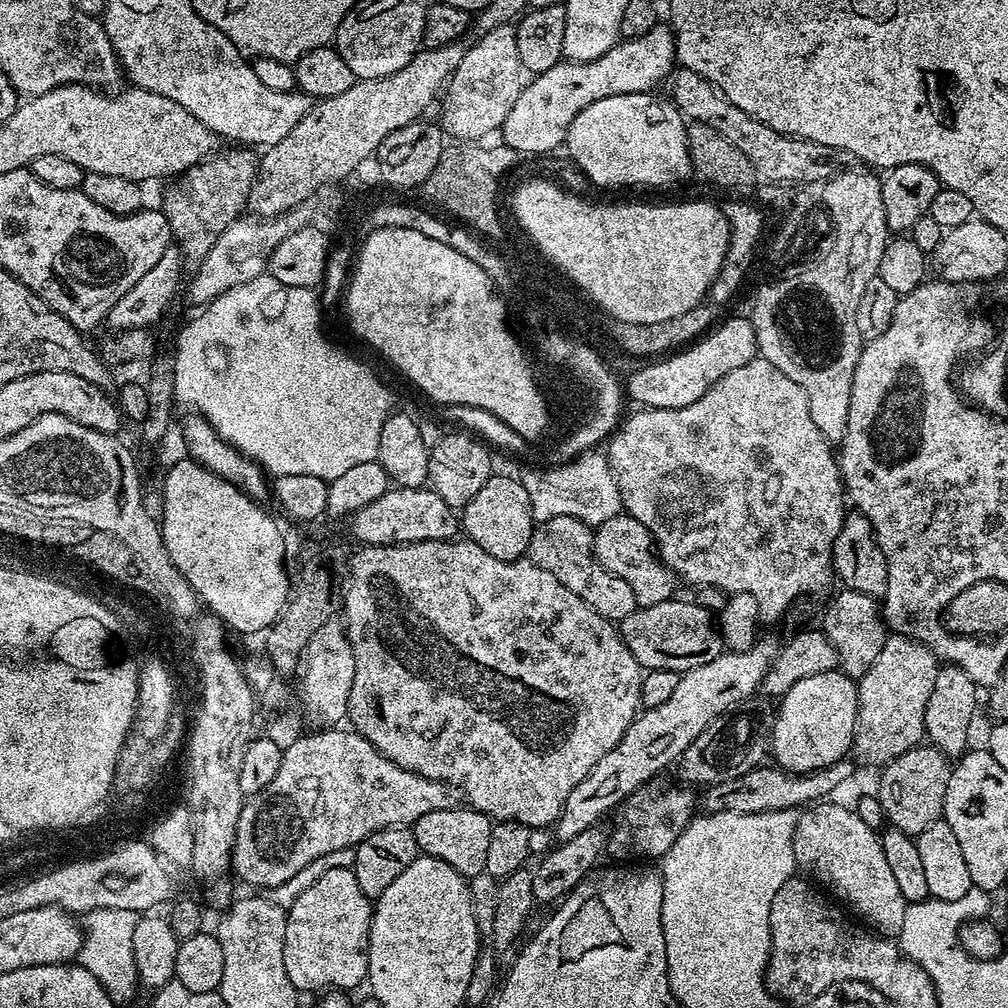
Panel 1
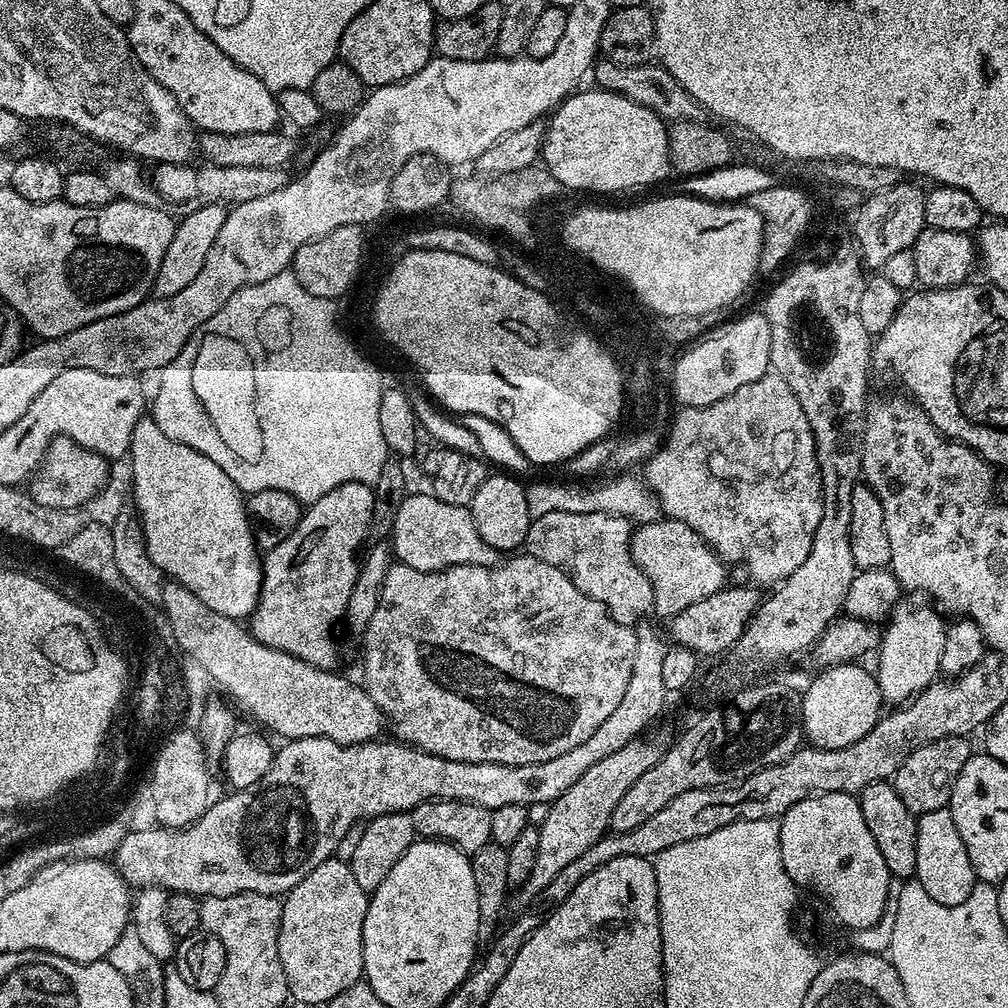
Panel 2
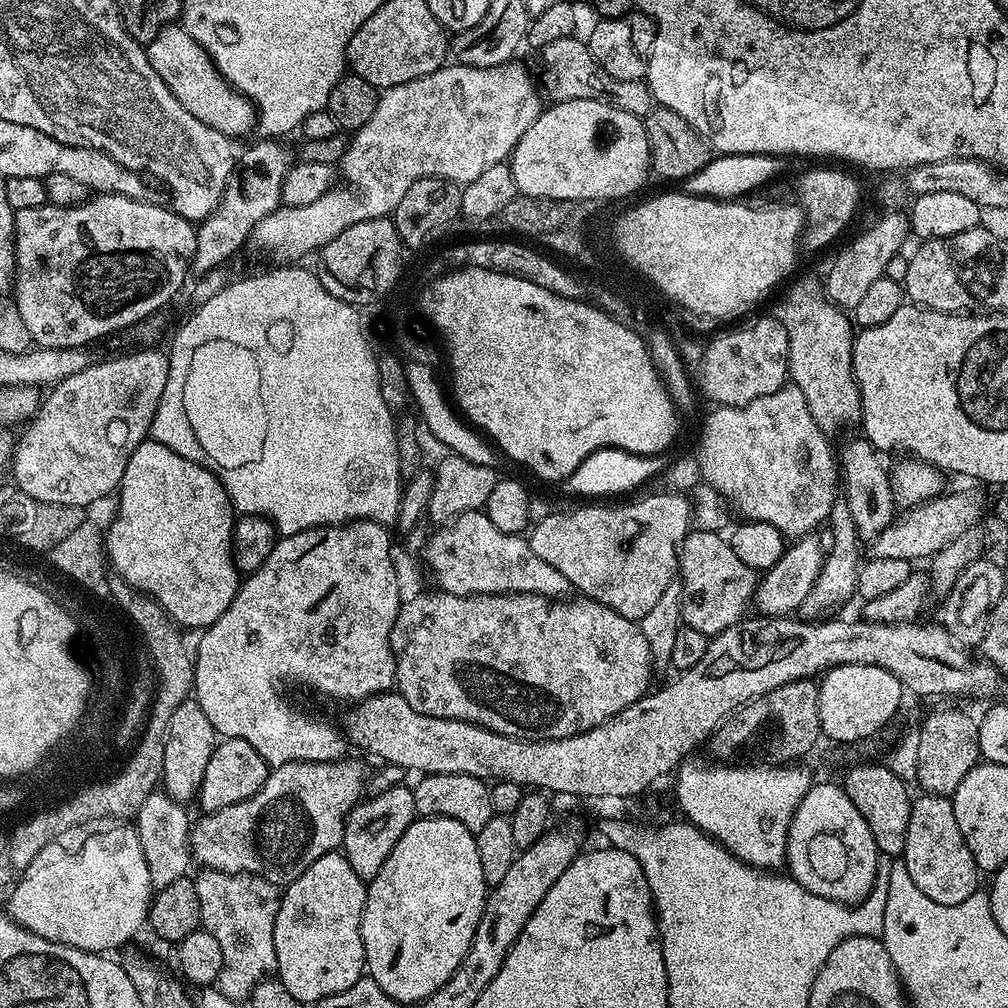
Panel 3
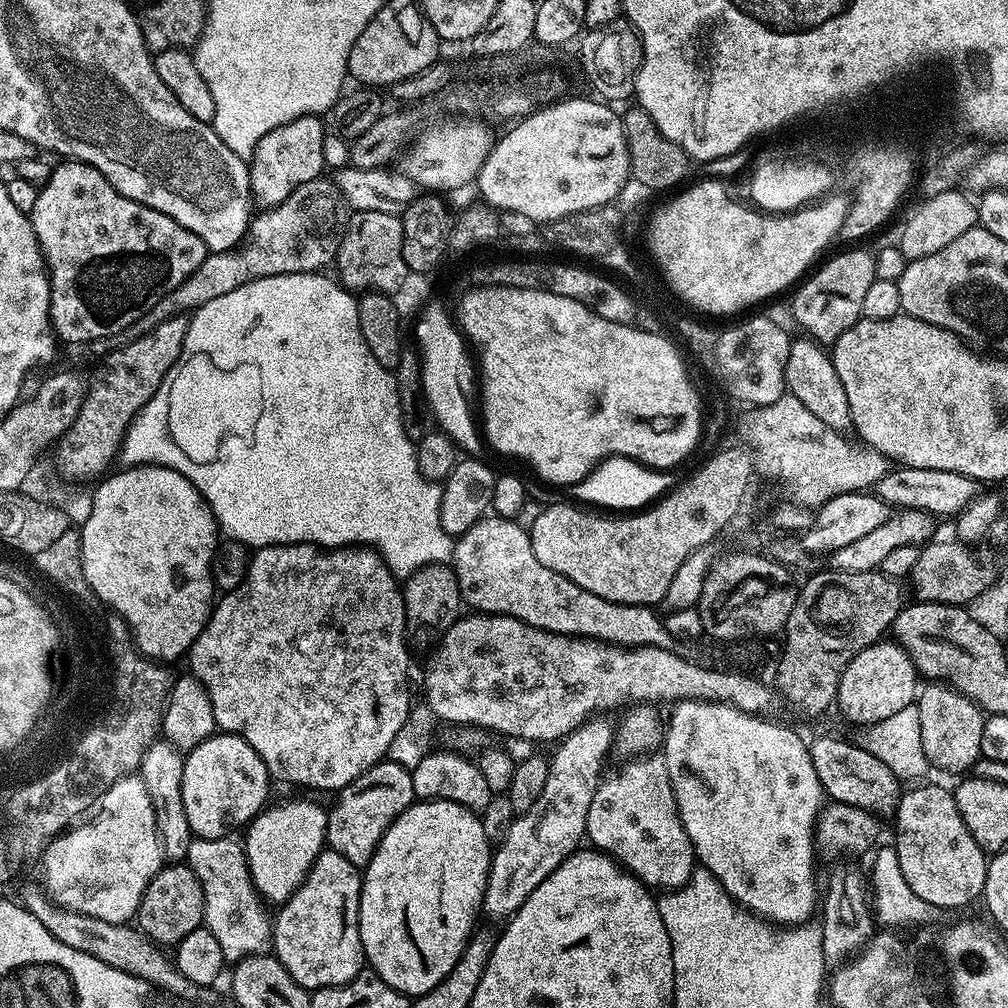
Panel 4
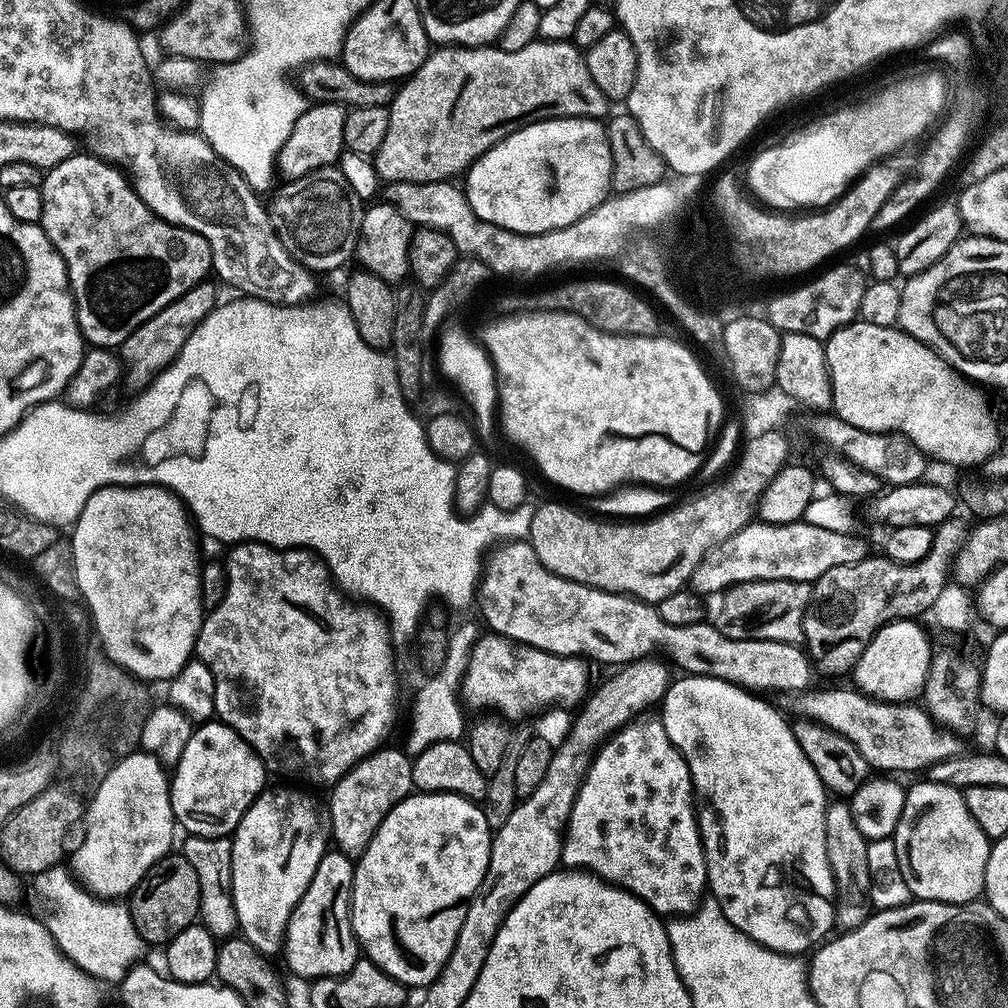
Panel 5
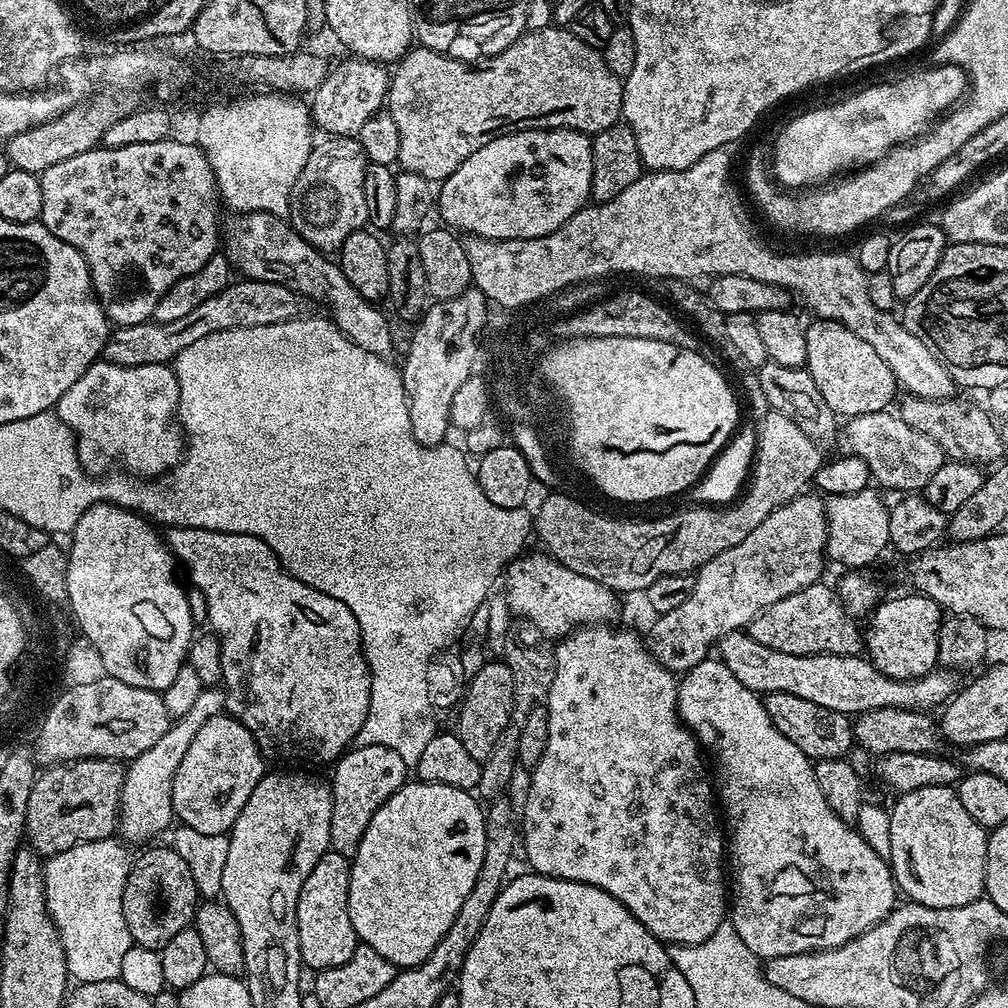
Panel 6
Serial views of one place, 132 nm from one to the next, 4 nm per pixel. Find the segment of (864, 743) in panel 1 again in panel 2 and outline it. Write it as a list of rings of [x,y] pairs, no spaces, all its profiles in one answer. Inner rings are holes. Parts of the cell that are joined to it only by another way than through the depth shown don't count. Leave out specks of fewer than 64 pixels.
[[[916,594],[903,597],[889,613],[889,624],[881,633],[876,651],[878,662],[874,667],[880,696],[885,703],[905,703],[937,679],[945,642],[946,622],[942,619],[941,613],[929,601]]]

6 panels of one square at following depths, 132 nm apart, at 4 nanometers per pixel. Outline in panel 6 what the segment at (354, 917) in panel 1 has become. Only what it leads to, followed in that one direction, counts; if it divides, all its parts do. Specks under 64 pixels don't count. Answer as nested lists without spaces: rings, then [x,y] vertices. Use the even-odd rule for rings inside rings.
[[[326,851],[322,858],[318,858],[318,866],[310,870],[310,878],[306,878],[304,888],[300,891],[296,907],[300,959],[307,967],[309,964],[312,970],[342,966],[342,962],[350,962],[350,954],[354,954],[358,941],[348,909],[351,873],[349,857]]]

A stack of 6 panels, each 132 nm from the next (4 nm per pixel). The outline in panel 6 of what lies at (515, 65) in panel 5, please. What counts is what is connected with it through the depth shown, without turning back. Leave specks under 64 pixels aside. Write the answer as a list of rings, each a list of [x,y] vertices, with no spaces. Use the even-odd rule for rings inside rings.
[[[549,26],[537,32],[525,31],[524,35],[514,41],[510,47],[502,50],[496,56],[487,57],[479,66],[455,60],[452,56],[444,56],[441,52],[435,52],[423,46],[416,46],[395,65],[395,68],[390,76],[386,111],[391,114],[394,123],[398,126],[398,164],[403,171],[413,172],[429,182],[447,180],[450,174],[454,174],[454,170],[458,170],[458,166],[462,166],[462,162],[466,162],[466,158],[470,158],[470,154],[482,150],[482,146],[486,146],[486,142],[490,142],[494,137],[505,132],[524,132],[528,128],[568,128],[572,132],[595,134],[621,123],[622,120],[624,85],[621,77],[610,74],[610,66],[606,66],[603,55],[597,49],[586,46],[586,42],[579,40],[571,30],[564,26]]]

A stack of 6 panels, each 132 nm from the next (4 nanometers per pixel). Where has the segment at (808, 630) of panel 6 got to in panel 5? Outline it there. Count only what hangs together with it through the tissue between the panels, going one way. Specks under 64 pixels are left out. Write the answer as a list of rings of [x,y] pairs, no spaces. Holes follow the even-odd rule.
[[[755,580],[736,584],[723,593],[720,613],[714,617],[716,628],[726,638],[773,640],[783,644],[804,644],[804,615],[812,601],[812,584],[789,580]]]

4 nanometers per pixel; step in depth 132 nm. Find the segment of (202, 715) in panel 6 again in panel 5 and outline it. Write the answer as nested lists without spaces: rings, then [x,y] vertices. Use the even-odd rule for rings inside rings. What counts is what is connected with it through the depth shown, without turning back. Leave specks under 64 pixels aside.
[[[143,750],[119,757],[87,801],[86,824],[87,820],[88,829],[84,832],[84,841],[72,856],[71,867],[79,883],[101,898],[127,897],[138,886],[138,882],[142,882],[144,875],[162,857],[173,851],[172,831],[177,831],[178,825],[172,814],[170,776],[165,765],[152,753]]]

